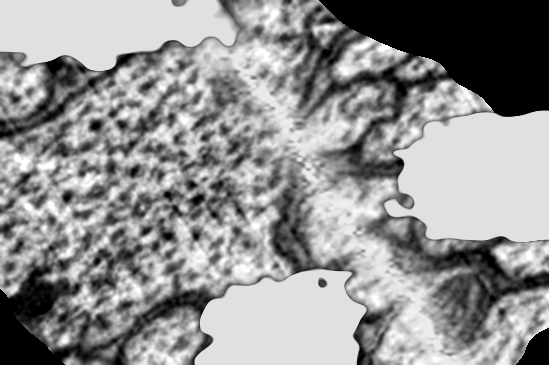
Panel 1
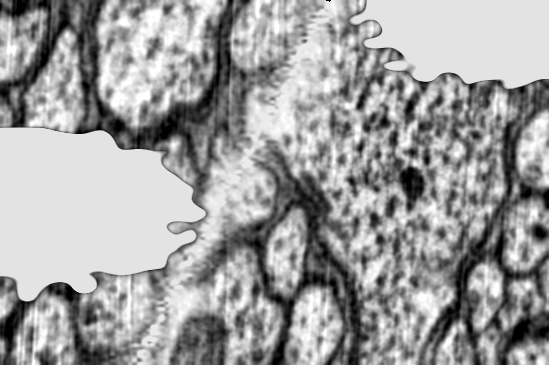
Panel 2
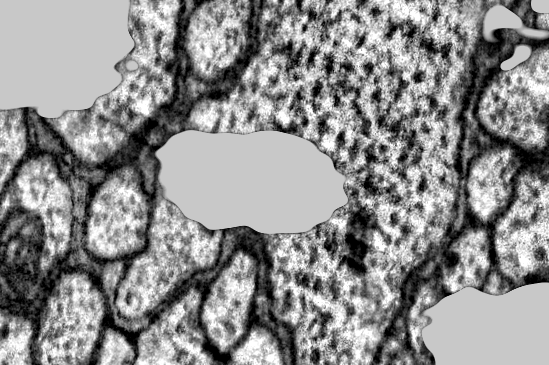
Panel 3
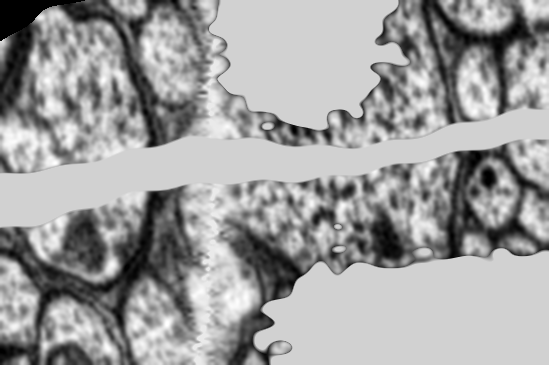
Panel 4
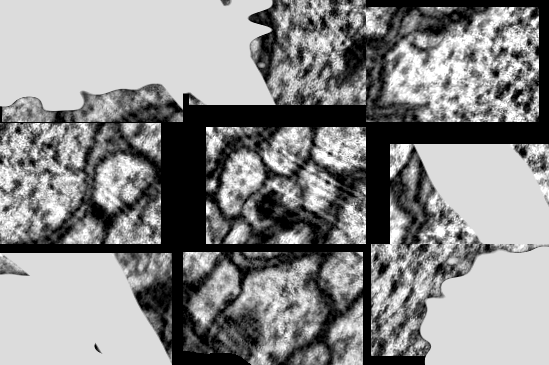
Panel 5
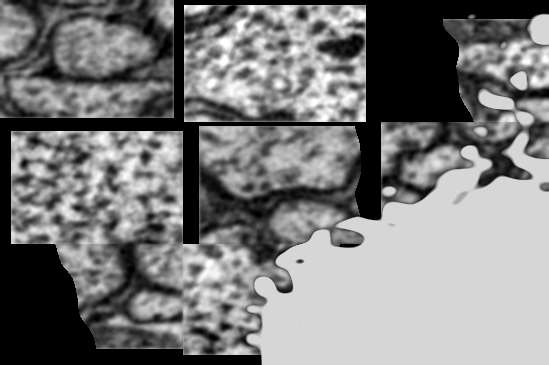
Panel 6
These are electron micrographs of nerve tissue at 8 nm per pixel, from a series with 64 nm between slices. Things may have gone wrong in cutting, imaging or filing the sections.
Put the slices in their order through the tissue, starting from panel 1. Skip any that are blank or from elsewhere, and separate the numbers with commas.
1, 4, 3, 5, 6, 2

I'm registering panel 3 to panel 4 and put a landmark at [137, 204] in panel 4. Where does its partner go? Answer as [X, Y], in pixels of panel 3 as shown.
[148, 112]

